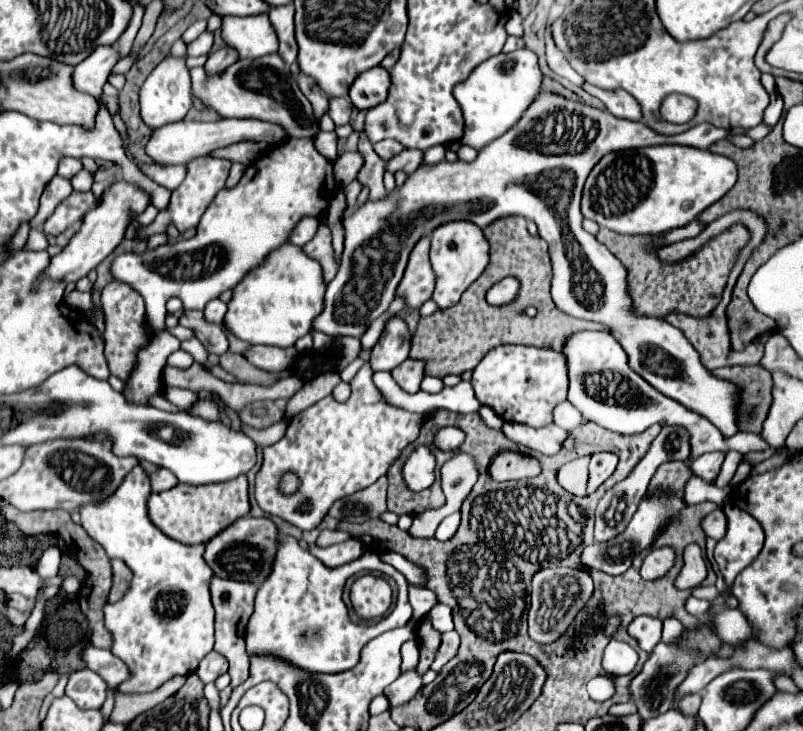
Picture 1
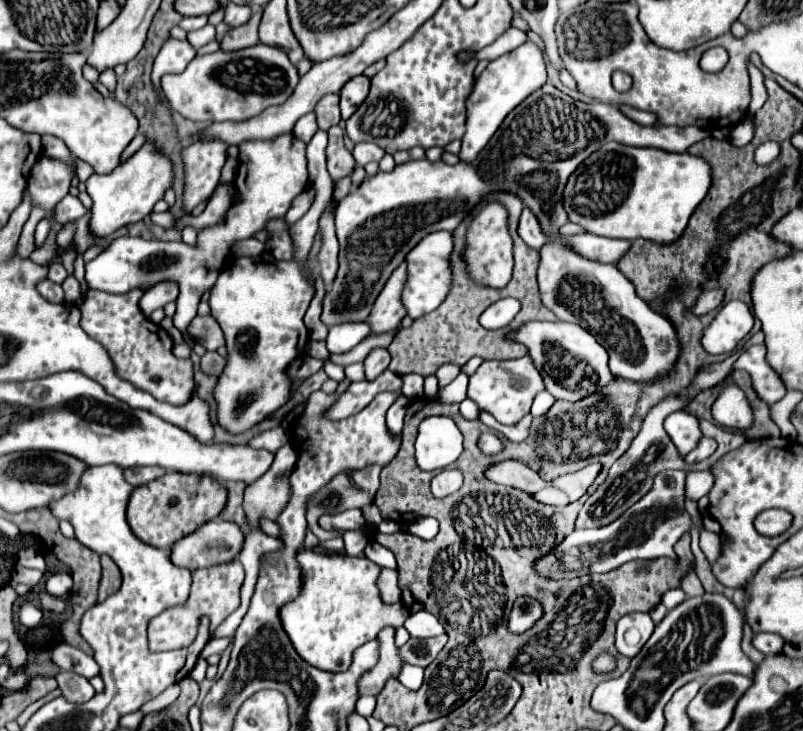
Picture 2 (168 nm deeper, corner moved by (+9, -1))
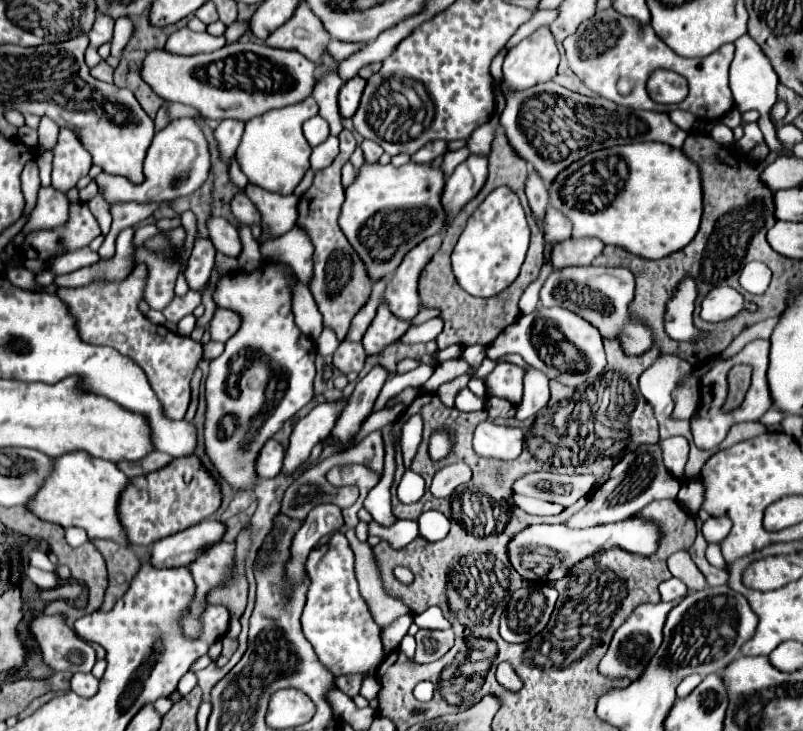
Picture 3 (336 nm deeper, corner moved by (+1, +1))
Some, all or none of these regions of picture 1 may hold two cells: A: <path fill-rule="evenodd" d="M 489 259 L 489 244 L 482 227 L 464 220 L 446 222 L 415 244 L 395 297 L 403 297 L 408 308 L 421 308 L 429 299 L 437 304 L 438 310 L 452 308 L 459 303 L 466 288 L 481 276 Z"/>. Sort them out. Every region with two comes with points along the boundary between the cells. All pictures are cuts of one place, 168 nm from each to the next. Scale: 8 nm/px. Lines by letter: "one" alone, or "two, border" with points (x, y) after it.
A: two, border (430, 235), (428, 260), (435, 275), (435, 284), (430, 298)

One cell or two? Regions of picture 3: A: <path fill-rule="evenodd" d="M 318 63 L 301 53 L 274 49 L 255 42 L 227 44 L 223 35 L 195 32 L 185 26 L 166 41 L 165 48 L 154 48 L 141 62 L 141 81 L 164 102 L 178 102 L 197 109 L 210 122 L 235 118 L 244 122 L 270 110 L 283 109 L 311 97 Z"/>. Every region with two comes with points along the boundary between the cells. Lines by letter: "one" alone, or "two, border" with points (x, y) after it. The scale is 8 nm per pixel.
A: two, border (226, 44), (209, 52), (198, 52), (189, 55), (176, 54), (165, 47)

